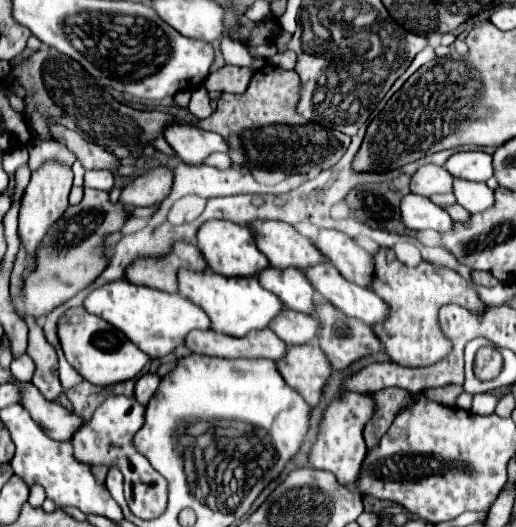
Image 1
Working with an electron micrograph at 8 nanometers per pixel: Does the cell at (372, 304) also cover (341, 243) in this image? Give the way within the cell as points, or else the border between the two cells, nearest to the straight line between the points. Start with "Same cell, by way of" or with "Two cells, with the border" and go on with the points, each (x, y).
Two cells, with the border (325, 260), (331, 262), (344, 279), (350, 280), (353, 284), (363, 288), (370, 287)

